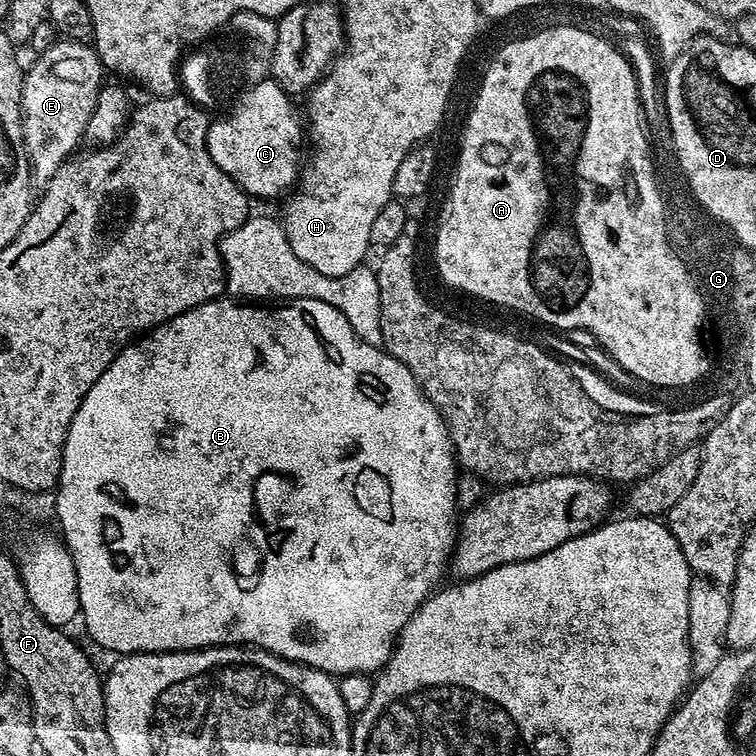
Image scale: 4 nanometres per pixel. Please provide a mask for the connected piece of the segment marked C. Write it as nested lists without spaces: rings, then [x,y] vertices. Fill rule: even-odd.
[[[265,78],[251,85],[235,101],[236,109],[229,116],[213,119],[208,125],[210,158],[249,197],[261,196],[264,200],[283,197],[297,183],[302,171],[300,143],[306,140],[306,124],[301,109],[299,112],[292,100],[275,80]]]

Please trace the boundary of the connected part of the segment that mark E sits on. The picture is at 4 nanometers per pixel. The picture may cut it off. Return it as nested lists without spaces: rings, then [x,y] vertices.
[[[63,38],[57,39],[50,50],[39,53],[35,59],[32,69],[24,72],[20,114],[30,176],[37,185],[43,186],[81,147],[86,122],[90,122],[90,114],[94,114],[102,87],[102,65],[95,47]]]

